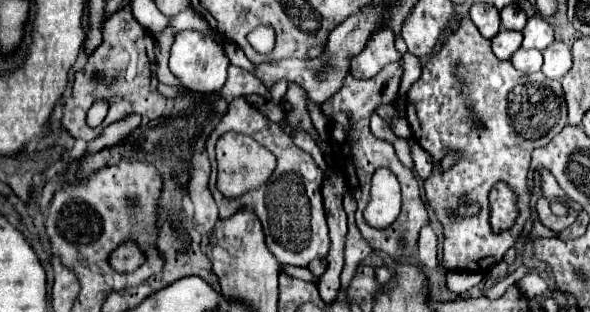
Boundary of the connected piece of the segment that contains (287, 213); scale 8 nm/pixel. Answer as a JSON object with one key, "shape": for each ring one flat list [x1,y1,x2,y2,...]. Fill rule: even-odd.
{"shape":[[236,97,230,103,230,109,224,115,224,119,218,123,216,131,210,135,206,149,208,149,208,157,210,157,210,163,212,163,210,191,212,191,212,195,214,195,216,203,218,203,222,219,232,215,232,213,236,213,240,207,252,207,256,211,256,215,262,219,268,249,276,255,276,259,282,265,306,267,312,259,324,259,328,255,330,237,328,237,324,199,322,199,324,173,320,171,316,161,306,151,302,151,300,147,294,145,290,135,278,123,272,123,266,115,262,115,256,107,252,107,244,97],[228,131,252,135,260,145,270,149,278,159,278,165,276,165,272,177,262,187,258,187,254,191,248,191,246,195,236,197,236,199,228,199,216,189,214,147,216,147,216,141],[308,213,310,213,310,239,308,239]]}

